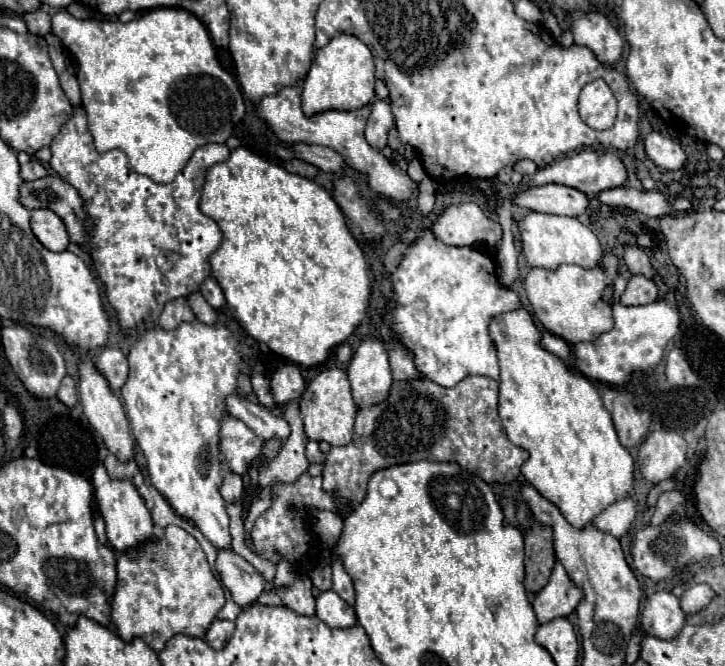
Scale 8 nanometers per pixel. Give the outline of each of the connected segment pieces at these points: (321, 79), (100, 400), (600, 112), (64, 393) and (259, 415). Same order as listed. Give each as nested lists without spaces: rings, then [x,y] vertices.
[[[339,34],[325,48],[319,48],[315,52],[311,70],[305,76],[303,86],[301,86],[301,108],[303,108],[303,114],[307,118],[311,118],[311,116],[327,112],[327,110],[357,110],[357,108],[363,108],[363,106],[367,106],[367,104],[371,104],[375,100],[373,86],[375,86],[375,64],[373,64],[371,50],[361,40],[357,40],[355,36]]]
[[[85,360],[79,368],[79,394],[81,394],[81,404],[83,404],[83,414],[87,416],[87,420],[91,422],[91,426],[101,434],[103,444],[107,446],[107,450],[119,460],[119,462],[129,462],[135,460],[135,440],[131,436],[131,428],[125,416],[125,410],[119,402],[119,398],[113,394],[113,390],[109,388],[109,384],[105,384],[105,378],[97,372],[97,368],[93,368],[93,364],[89,360]]]
[[[603,80],[587,84],[579,94],[579,116],[593,130],[609,130],[615,124],[617,100]]]
[[[65,376],[65,378],[63,378],[57,398],[59,398],[63,404],[67,404],[67,406],[75,406],[75,402],[77,402],[77,384],[75,384],[75,380],[73,380],[71,376]]]
[[[241,394],[229,396],[227,398],[227,410],[231,416],[243,420],[263,440],[281,438],[285,442],[289,432],[291,432],[289,424],[285,422],[283,416],[277,416],[277,414],[265,410],[255,400],[249,400],[247,396],[241,396]]]

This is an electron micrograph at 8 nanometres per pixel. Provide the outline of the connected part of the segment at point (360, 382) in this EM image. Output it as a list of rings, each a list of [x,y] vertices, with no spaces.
[[[363,340],[349,362],[347,374],[355,404],[359,408],[381,404],[389,396],[389,388],[393,384],[383,342]]]

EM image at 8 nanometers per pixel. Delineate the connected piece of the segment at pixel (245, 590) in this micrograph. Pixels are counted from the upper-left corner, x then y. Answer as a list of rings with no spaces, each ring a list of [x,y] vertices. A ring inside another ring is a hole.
[[[227,548],[217,550],[215,570],[217,570],[221,582],[225,584],[225,588],[231,592],[231,598],[241,608],[247,608],[253,602],[257,602],[257,596],[263,592],[265,580],[239,554],[235,554],[233,550],[227,550]]]

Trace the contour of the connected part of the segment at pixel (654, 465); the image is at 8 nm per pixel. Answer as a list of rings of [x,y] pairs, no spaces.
[[[673,430],[649,432],[637,454],[641,474],[655,484],[667,480],[685,464],[685,448],[683,436]]]

